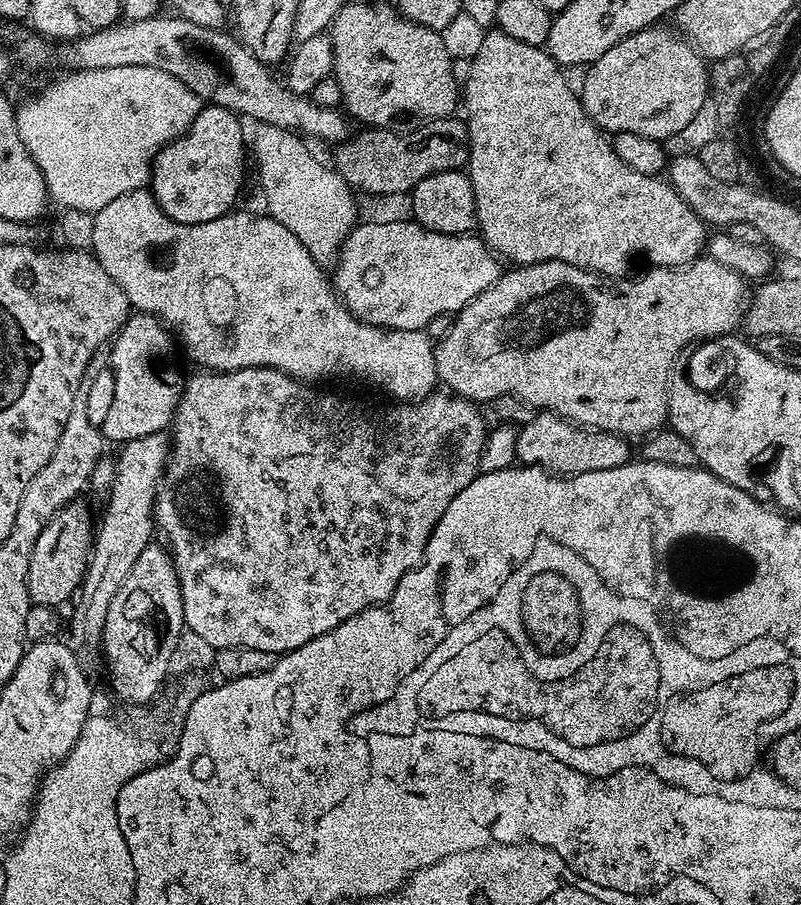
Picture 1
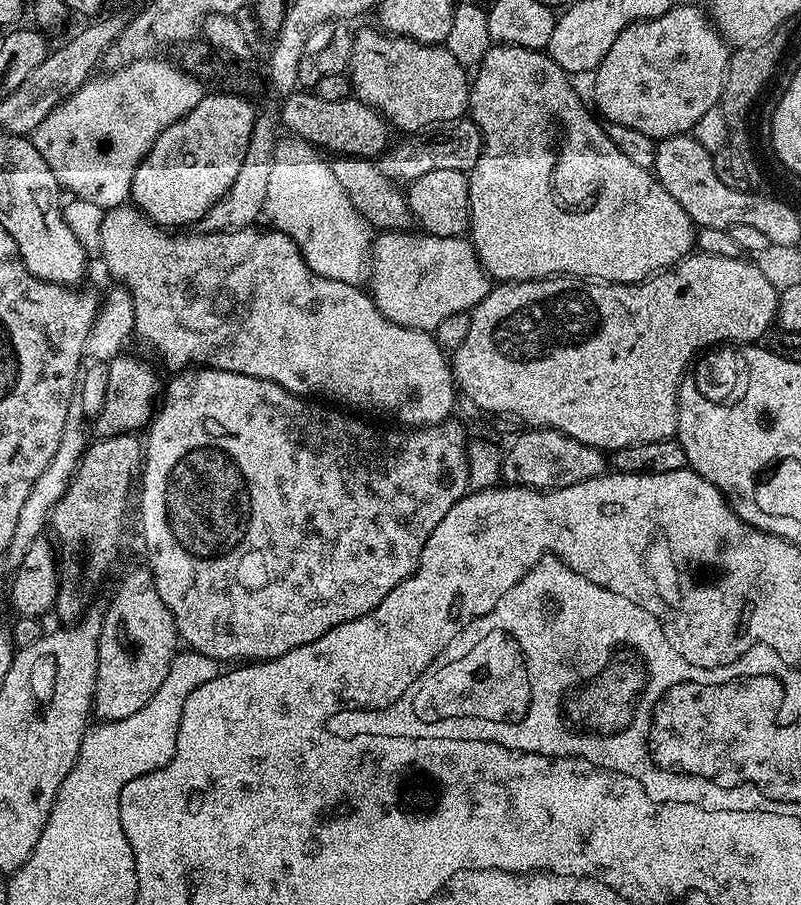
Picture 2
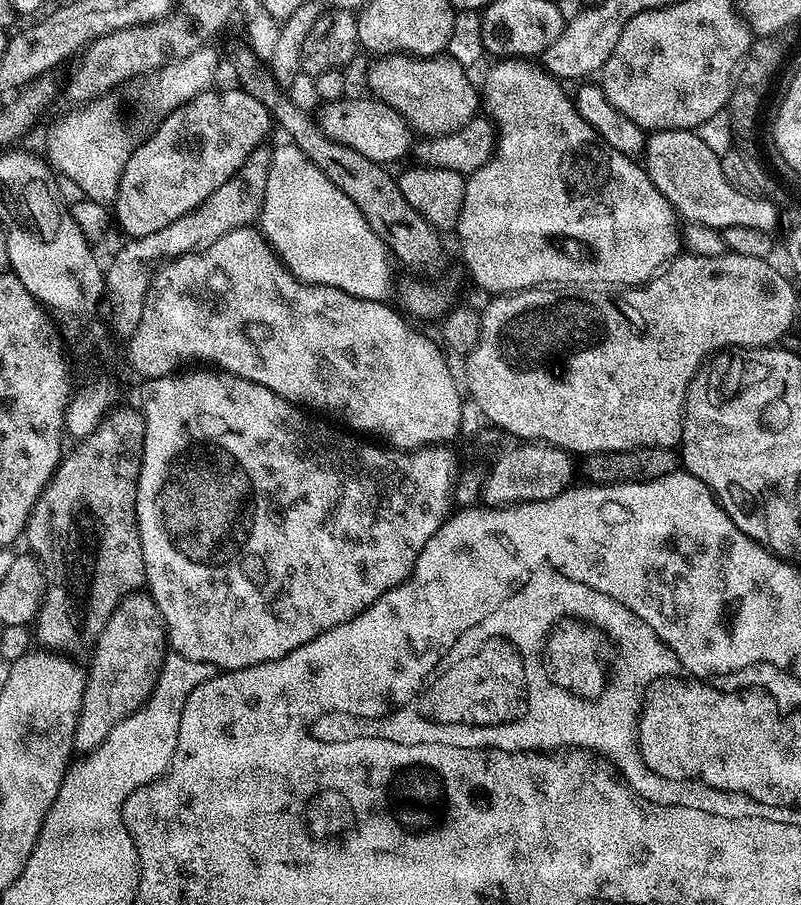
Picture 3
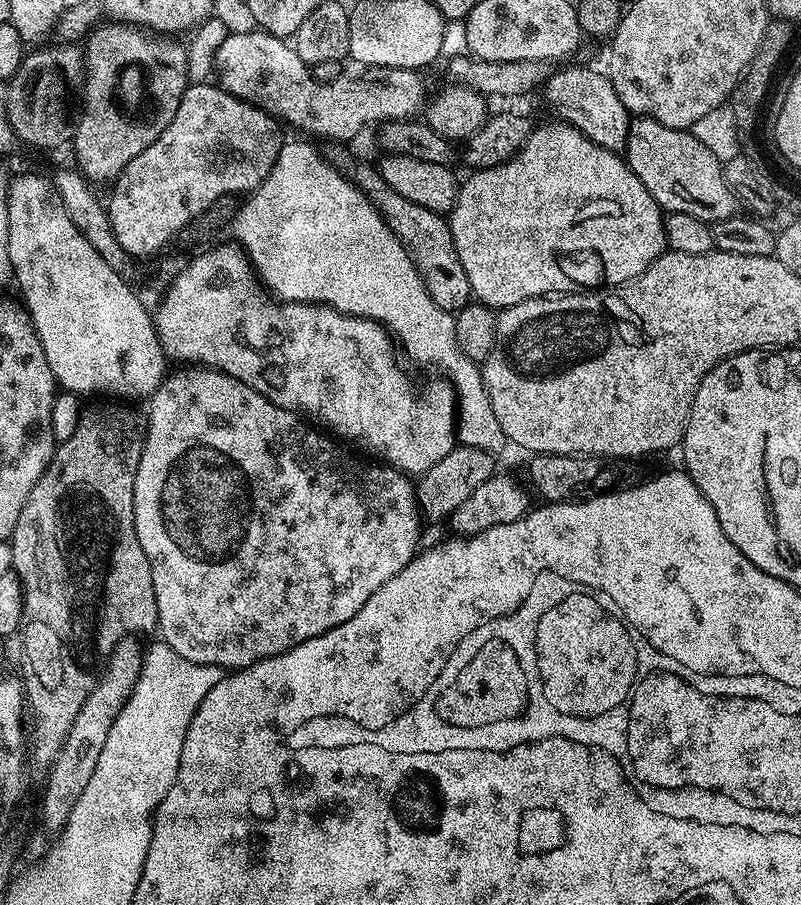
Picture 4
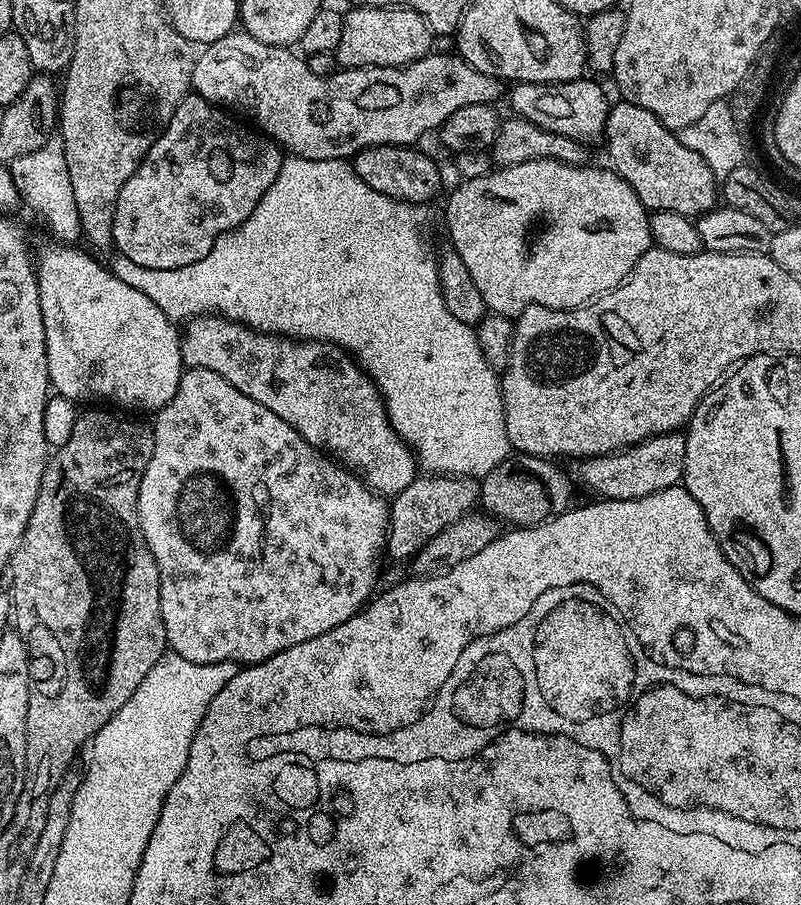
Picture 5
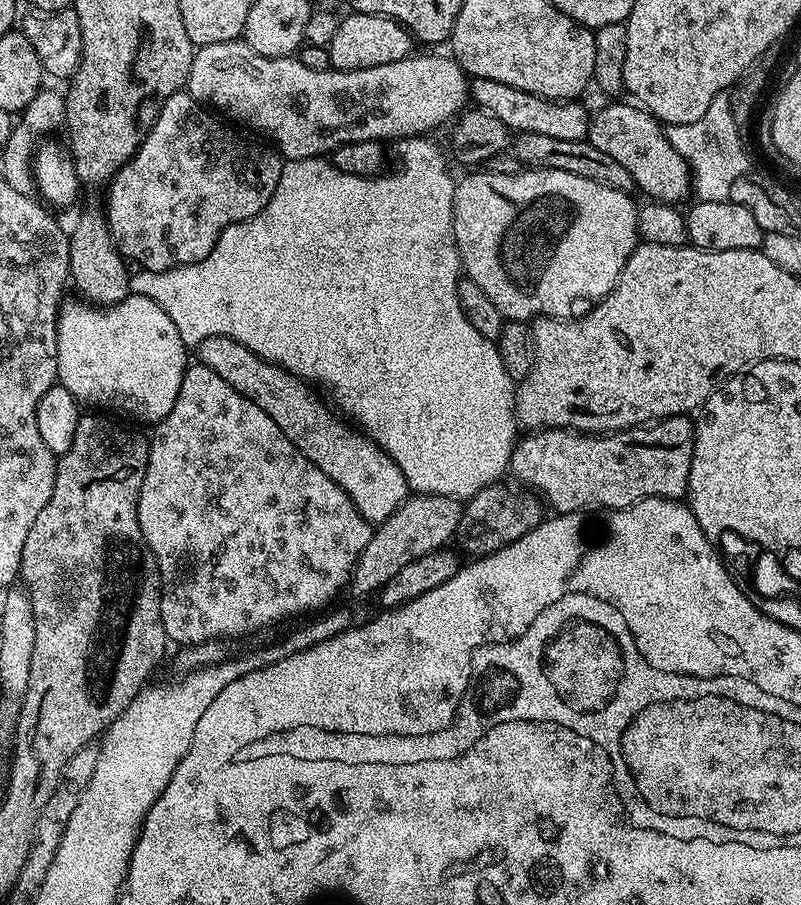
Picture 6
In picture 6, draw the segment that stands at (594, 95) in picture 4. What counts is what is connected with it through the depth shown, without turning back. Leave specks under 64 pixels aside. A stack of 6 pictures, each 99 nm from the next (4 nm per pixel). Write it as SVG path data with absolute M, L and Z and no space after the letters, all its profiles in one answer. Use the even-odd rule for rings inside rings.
M475 78L471 81L470 100L479 111L494 114L498 122L502 122L516 134L521 132L547 134L549 138L567 140L582 140L588 134L590 112L587 112L576 100L547 100L526 90L506 86L502 82L493 82L491 78Z

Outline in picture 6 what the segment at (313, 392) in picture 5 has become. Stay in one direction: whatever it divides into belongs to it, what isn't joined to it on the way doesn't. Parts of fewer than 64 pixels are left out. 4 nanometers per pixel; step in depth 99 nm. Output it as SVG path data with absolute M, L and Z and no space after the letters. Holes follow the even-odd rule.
M225 336L206 338L198 346L198 352L200 352L199 363L214 370L214 374L218 374L218 378L222 378L222 382L230 382L230 386L234 386L234 390L238 390L238 394L250 398L250 402L254 402L254 406L266 410L266 414L270 414L270 418L274 418L274 422L278 422L278 430L282 430L282 434L286 434L286 438L290 438L290 442L294 442L294 446L298 446L298 450L302 450L302 454L306 454L306 458L310 458L310 462L314 462L314 466L318 466L318 470L322 470L322 474L326 474L326 478L330 478L334 482L338 482L338 486L342 486L344 493L354 502L358 514L362 514L362 518L366 518L369 524L380 525L408 499L410 496L408 483L402 470L394 462L394 458L390 458L390 454L383 452L369 436L364 435L359 427L353 426L347 419L341 418L327 403L324 405L311 392L313 389L299 376L287 372L277 364L266 362L234 338Z

